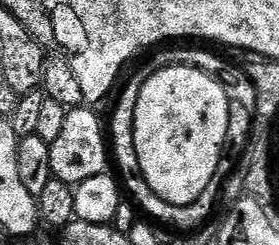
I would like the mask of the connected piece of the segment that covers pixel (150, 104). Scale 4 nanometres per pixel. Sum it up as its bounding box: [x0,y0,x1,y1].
[133,62,229,208]

